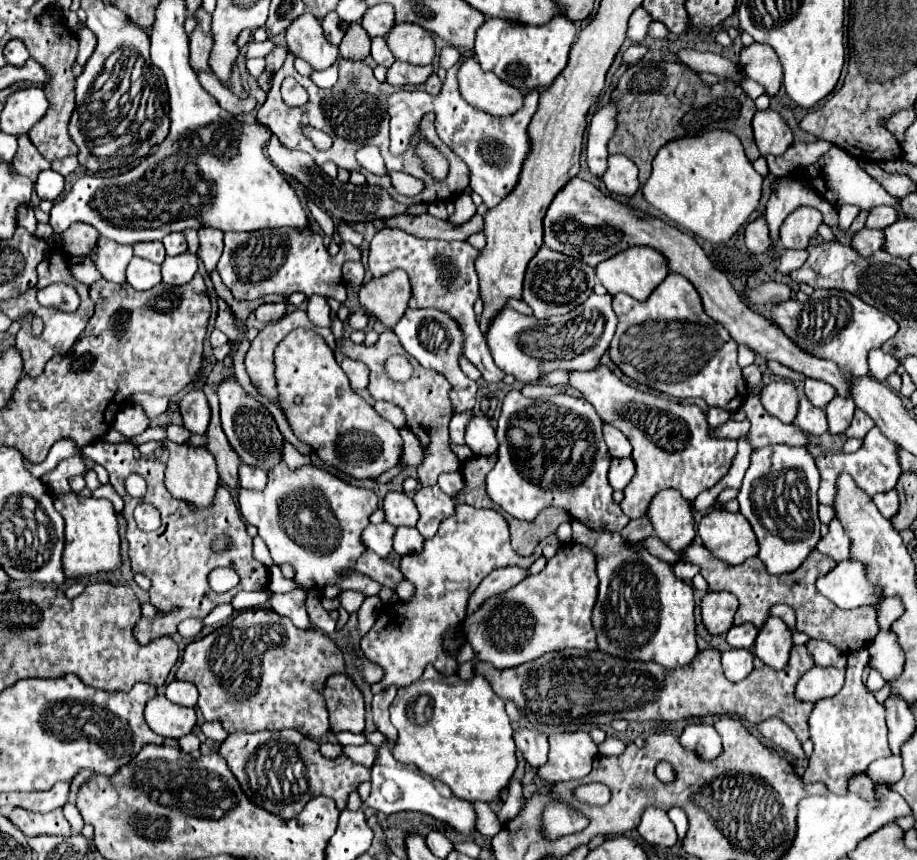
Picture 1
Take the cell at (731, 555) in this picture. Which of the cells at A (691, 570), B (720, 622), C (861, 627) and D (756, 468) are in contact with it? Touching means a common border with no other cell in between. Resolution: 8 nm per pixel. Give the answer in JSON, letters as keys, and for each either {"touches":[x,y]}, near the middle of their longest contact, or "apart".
{"A":"apart","B":"apart","C":{"touches":[725,559]},"D":{"touches":[752,529]}}

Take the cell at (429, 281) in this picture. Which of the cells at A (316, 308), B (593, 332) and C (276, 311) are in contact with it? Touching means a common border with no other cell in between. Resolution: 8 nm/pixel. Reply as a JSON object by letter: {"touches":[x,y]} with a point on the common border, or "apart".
{"A":"apart","B":{"touches":[492,356]},"C":"apart"}

